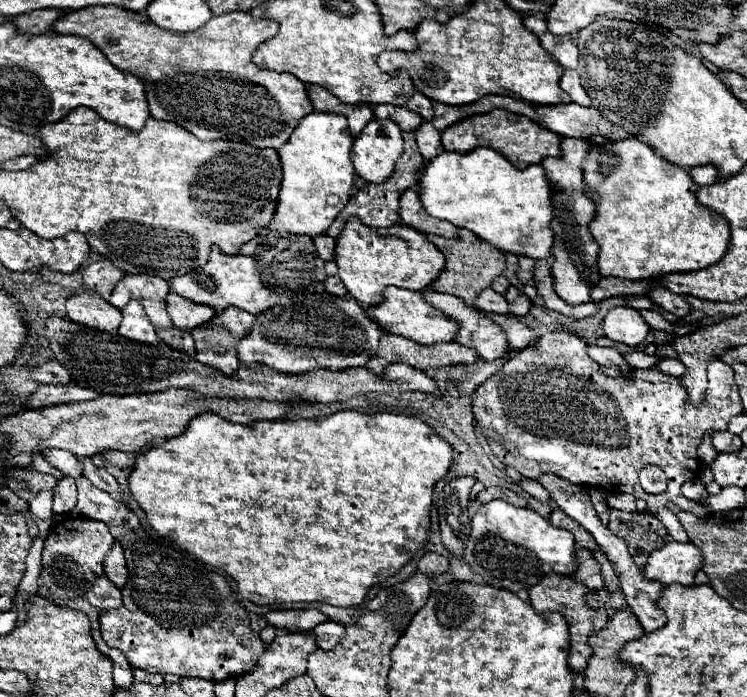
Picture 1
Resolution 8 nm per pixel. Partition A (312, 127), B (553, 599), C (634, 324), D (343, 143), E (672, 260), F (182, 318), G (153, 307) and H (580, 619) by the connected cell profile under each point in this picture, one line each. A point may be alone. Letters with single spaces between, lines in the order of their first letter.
A D
B H
C
E
F
G

